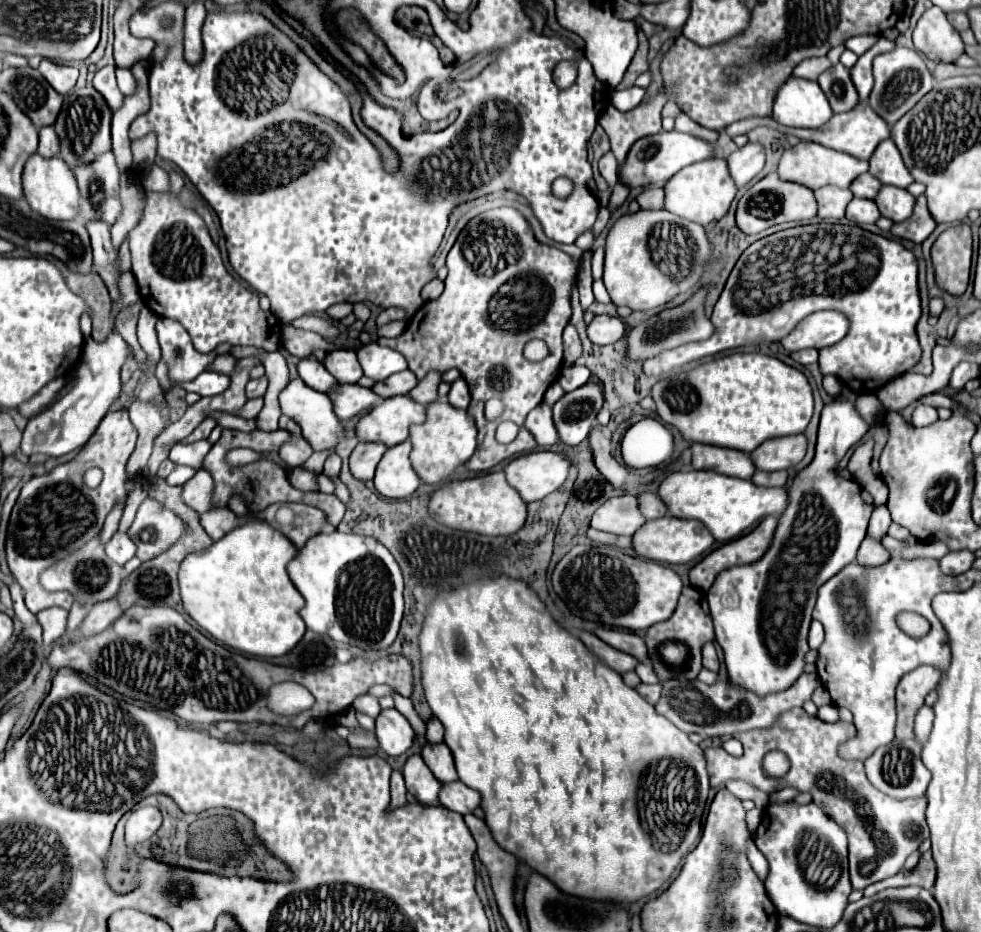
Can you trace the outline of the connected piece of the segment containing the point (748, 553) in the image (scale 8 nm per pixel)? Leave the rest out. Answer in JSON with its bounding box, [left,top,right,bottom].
[690,518,778,592]

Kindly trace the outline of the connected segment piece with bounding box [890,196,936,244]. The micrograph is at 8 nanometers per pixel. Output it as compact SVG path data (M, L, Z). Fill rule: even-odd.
M918 196L912 218L908 218L906 224L894 224L890 232L898 238L906 238L906 240L920 244L932 234L934 228L936 228L936 220L932 218L932 214L928 210L926 196Z

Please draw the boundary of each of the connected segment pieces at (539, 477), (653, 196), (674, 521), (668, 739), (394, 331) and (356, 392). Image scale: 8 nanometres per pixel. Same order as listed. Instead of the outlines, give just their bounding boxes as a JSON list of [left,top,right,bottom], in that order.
[[504,450,572,502],[636,186,664,210],[634,516,714,564],[418,576,708,904],[378,320,406,338],[328,384,382,422]]

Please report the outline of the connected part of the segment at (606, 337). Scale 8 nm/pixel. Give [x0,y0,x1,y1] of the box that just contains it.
[588,316,626,346]

